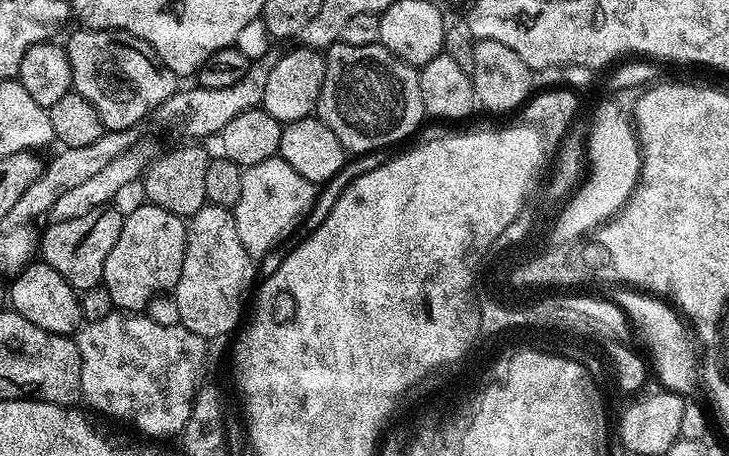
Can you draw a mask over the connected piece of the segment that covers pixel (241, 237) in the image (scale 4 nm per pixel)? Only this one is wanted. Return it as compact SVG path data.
M278 154L266 158L266 162L258 162L254 166L245 168L242 174L242 195L239 196L235 208L231 209L231 214L234 218L234 226L238 226L238 242L246 246L246 254L250 254L253 260L259 262L278 245L285 243L289 239L287 236L292 236L310 214L317 193L317 185L302 178L302 174L298 174L298 170L294 170L294 166L290 166L290 162L286 162Z

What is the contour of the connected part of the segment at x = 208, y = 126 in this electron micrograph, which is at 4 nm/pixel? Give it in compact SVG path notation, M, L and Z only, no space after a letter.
M264 52L260 57L253 59L248 65L246 75L234 86L226 86L222 90L210 90L199 86L191 86L185 90L177 90L173 96L166 98L162 106L158 106L154 113L154 121L160 128L169 128L177 132L188 142L204 142L207 136L215 137L230 122L230 118L238 118L251 108L259 108L264 103L264 91L266 90L266 78L270 78L270 70L274 66L277 53Z

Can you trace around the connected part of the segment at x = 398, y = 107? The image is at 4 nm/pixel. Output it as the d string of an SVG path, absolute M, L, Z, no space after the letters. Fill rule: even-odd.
M339 42L331 44L324 52L326 78L322 78L322 94L316 103L315 115L319 116L342 142L345 153L363 154L388 150L391 144L404 140L423 120L426 113L422 106L420 74L411 64L402 62L390 50L378 44L350 46Z

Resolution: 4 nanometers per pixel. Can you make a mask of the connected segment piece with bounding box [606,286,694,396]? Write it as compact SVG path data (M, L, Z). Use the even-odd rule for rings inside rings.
M628 286L609 287L606 296L624 312L630 310L630 314L636 314L633 320L638 320L640 324L644 322L644 329L638 333L638 338L649 351L647 357L662 382L661 387L683 396L691 395L689 393L694 388L694 364L686 336L688 328L681 315L661 297L648 293L646 297L638 298L638 290L633 290Z

